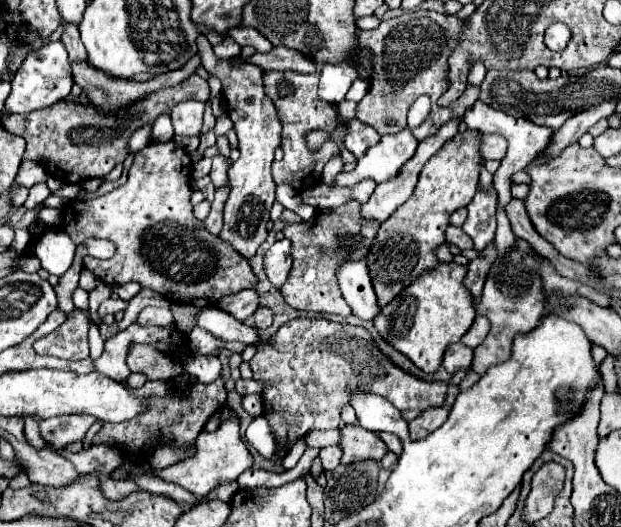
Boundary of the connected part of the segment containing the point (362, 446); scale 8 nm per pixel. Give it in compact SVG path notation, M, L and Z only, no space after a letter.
M342 425L338 445L342 449L342 463L354 463L362 459L380 461L388 451L376 433L358 425Z

